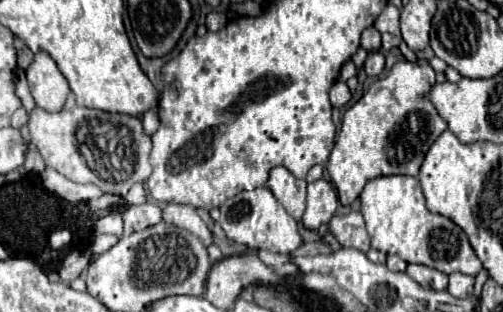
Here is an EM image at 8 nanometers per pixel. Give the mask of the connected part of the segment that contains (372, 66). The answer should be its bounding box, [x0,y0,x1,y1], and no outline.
[363,53,385,77]

